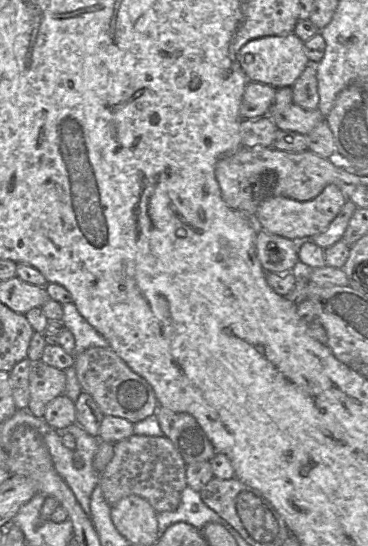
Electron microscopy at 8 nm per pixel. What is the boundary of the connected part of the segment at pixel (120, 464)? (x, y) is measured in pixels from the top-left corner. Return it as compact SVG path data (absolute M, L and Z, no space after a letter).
M132 435L114 444L114 455L100 477L107 504L113 507L122 498L137 495L157 512L175 511L186 483L186 463L166 436Z

